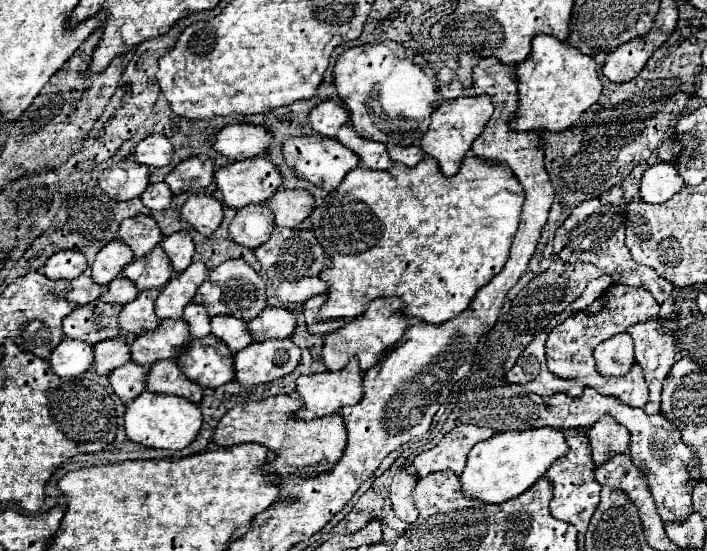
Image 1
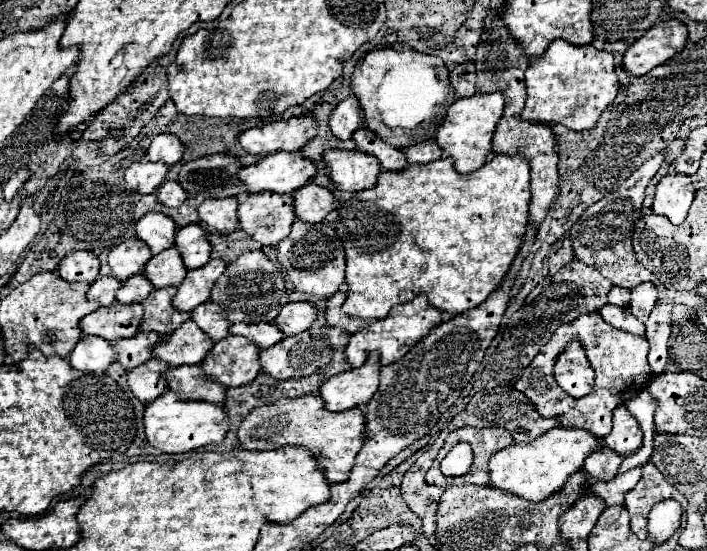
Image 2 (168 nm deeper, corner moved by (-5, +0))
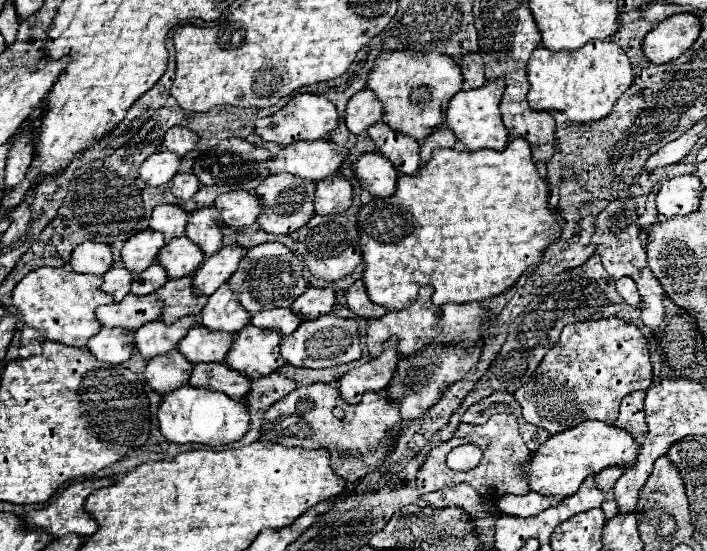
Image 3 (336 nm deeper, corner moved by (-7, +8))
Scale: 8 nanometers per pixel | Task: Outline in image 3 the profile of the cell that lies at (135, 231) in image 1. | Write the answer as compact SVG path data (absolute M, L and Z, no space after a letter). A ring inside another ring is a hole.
M158 205L150 217L150 229L164 233L166 243L174 237L182 237L186 225L190 221L190 213L186 213L178 205Z

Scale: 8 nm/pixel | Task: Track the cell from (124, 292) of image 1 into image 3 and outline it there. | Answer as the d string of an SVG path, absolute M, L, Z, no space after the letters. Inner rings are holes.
M152 263L146 271L134 275L132 293L134 293L134 295L150 295L150 293L154 293L156 289L160 289L168 279L170 279L170 277L168 277L166 269L164 269L162 265L158 265L158 263Z

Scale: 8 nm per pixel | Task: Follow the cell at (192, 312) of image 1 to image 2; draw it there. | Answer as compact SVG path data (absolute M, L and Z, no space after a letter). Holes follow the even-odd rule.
M212 301L200 303L200 305L192 311L192 321L194 321L214 343L228 335L230 321L226 319L224 311L222 311L216 303L212 303Z

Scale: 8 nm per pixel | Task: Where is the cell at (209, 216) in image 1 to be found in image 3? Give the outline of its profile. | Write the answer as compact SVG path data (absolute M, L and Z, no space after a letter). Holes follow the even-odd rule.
M250 191L224 193L214 201L214 207L220 211L220 223L226 227L250 227L262 211L256 193Z

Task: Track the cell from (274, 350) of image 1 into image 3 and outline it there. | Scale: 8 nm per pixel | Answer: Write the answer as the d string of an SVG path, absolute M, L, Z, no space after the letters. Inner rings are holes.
M322 315L318 319L306 319L294 333L286 335L282 339L282 357L286 363L294 367L310 367L310 369L326 369L336 367L342 363L352 363L362 357L360 349L360 333L358 333L358 321L338 315Z

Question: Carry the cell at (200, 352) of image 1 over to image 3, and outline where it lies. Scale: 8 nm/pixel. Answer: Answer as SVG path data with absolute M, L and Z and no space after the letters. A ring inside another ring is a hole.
M248 325L236 333L234 345L224 363L250 379L264 377L286 363L280 357L280 341L282 335L278 331Z

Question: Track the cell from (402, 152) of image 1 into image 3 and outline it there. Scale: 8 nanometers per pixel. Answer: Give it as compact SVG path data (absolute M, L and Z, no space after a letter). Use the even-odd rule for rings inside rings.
M442 127L442 129L434 131L430 137L424 139L424 143L422 143L422 147L420 147L422 161L428 163L434 149L438 149L438 147L454 147L454 145L456 145L456 135L452 133L452 129Z

